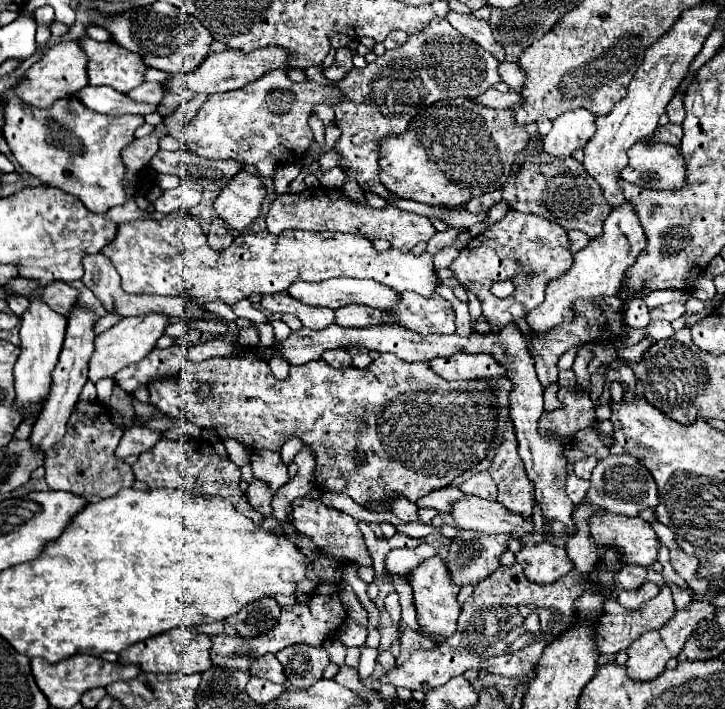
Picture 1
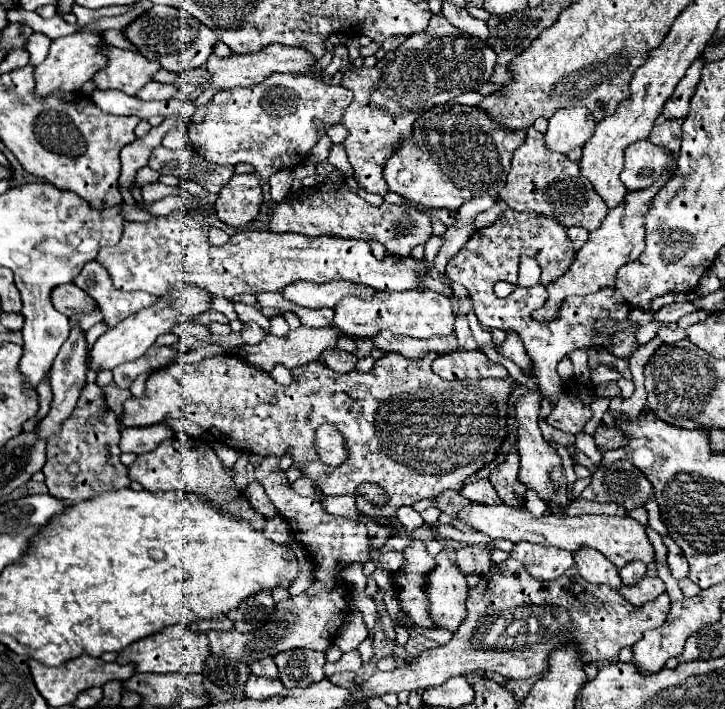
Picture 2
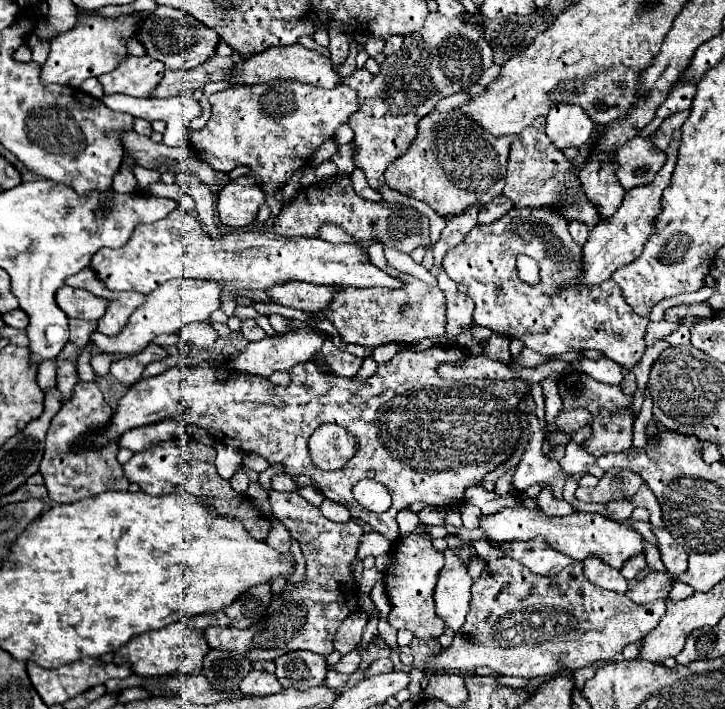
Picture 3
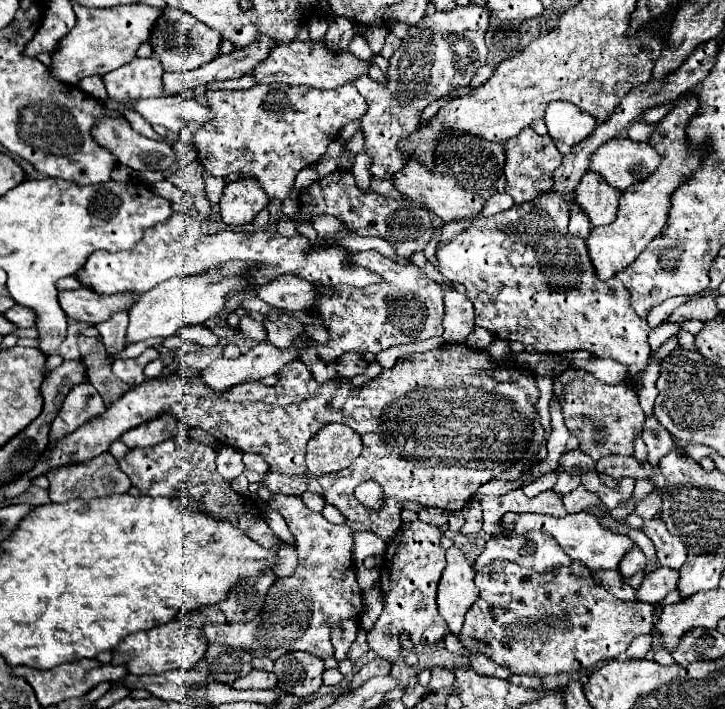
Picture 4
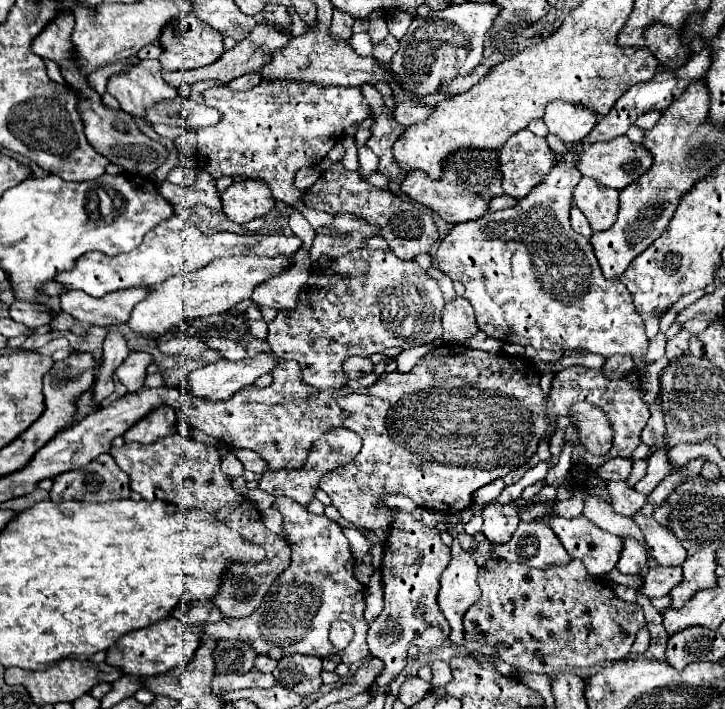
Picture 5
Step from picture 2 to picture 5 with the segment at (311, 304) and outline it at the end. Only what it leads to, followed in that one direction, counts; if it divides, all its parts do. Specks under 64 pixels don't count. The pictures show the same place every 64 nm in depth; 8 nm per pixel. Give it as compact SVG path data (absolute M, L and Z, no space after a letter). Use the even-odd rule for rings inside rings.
M294 264L284 274L280 274L280 278L272 278L272 280L266 280L264 284L260 284L252 292L250 300L260 308L262 306L270 306L276 310L294 308L304 282L308 282L308 276L304 278L302 264Z

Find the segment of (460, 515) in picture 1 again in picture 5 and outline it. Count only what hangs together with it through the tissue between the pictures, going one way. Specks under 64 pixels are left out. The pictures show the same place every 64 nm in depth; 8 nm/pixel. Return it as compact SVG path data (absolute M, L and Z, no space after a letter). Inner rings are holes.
M584 516L572 520L542 518L542 522L550 524L568 554L582 560L592 576L600 578L616 566L622 552L622 540L618 536L600 530Z

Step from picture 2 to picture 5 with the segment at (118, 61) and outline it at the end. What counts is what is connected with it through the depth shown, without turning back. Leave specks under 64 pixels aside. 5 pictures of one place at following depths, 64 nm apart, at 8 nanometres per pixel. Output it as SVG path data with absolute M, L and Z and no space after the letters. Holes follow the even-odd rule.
M142 60L126 74L112 76L108 82L108 92L120 102L124 112L146 120L144 112L148 106L178 94L178 90L162 78L160 70L162 66L158 60Z

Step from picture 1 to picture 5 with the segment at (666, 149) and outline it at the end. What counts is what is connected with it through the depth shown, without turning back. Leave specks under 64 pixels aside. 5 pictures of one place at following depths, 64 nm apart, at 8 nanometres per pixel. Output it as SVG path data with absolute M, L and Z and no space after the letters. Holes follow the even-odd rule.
M620 136L616 140L606 140L606 142L596 142L596 144L566 144L568 152L576 152L576 168L584 178L594 178L598 184L614 190L622 190L628 184L636 182L650 166L652 166L652 156L642 144L634 144L628 140L628 136Z

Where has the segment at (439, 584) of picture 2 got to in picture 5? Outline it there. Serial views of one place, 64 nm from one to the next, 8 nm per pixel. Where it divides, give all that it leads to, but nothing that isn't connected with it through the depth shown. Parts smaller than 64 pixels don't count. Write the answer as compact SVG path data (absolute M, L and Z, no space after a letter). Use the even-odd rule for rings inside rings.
M452 540L452 560L440 578L438 604L450 622L450 642L464 644L462 636L462 616L480 598L480 588L476 582L478 566L468 552L462 550L458 540Z

